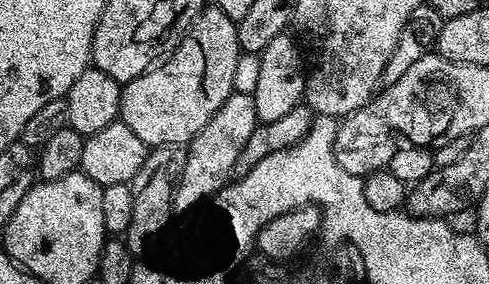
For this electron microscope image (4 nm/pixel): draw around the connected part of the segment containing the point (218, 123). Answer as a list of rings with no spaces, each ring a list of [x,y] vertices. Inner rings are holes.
[[[233,91],[230,98],[222,102],[214,118],[210,118],[210,122],[206,122],[192,143],[187,145],[186,166],[176,184],[176,192],[172,195],[172,207],[177,213],[188,212],[200,203],[203,205],[211,201],[233,179],[234,162],[238,162],[238,154],[242,154],[242,146],[246,146],[246,138],[254,134],[257,123],[252,94]]]

